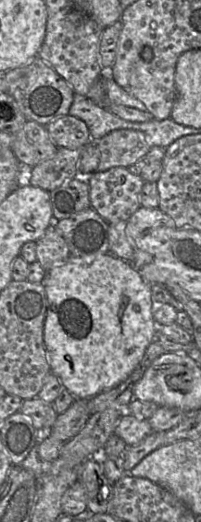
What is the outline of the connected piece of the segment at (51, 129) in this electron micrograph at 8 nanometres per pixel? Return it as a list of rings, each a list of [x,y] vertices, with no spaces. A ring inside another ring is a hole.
[[[71,115],[59,117],[45,127],[58,148],[82,149],[91,141],[86,123]]]

